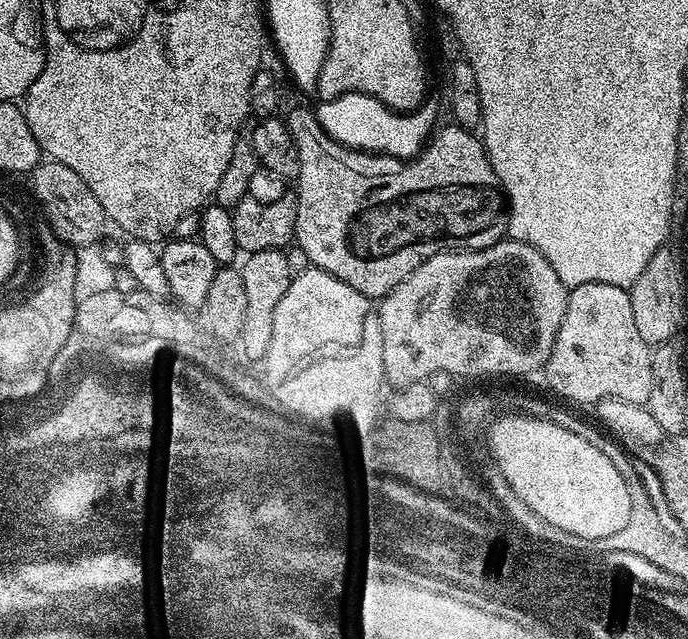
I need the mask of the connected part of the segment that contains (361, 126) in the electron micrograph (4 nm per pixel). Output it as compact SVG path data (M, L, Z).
M349 92L337 100L323 101L319 106L321 108L315 109L316 118L333 140L349 148L401 158L411 158L423 149L436 120L436 104L432 98L425 99L419 108L407 114L393 112L374 97L357 92Z

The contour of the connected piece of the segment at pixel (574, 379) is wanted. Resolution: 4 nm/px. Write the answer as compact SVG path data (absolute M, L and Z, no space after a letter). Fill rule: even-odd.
M586 282L582 286L571 289L568 293L568 305L566 306L566 314L562 318L562 322L558 326L558 334L554 346L550 350L548 361L544 363L542 369L544 380L561 396L561 401L573 400L576 404L588 404L594 406L599 400L606 398L618 398L625 400L631 404L644 404L650 398L650 386L652 385L652 352L650 345L642 342L642 337L638 335L638 329L634 323L634 309L630 306L630 291L626 288L619 288L618 286L610 286L606 282Z

